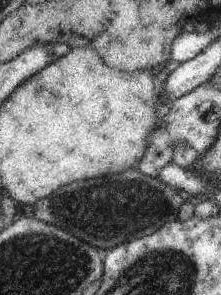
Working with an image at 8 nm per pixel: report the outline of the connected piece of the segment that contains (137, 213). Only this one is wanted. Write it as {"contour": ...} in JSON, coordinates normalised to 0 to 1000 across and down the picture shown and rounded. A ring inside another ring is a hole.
{"contour":[[[611,569],[548,590],[321,617],[140,698],[158,742],[267,766],[357,814],[493,851],[548,824],[679,797],[765,749],[801,746],[824,692],[810,641],[756,631],[729,607],[683,603]]]}

